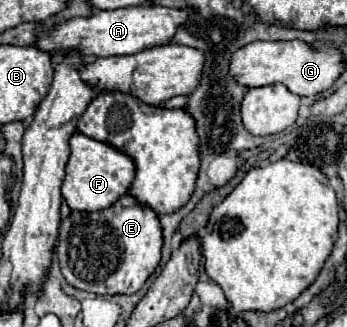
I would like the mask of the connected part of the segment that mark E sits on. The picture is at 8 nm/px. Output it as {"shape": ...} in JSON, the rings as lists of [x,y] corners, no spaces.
{"shape":[[[123,195],[109,209],[95,213],[71,213],[61,221],[57,259],[69,285],[95,295],[133,295],[161,261],[161,227],[149,207],[137,205],[131,195]]]}

